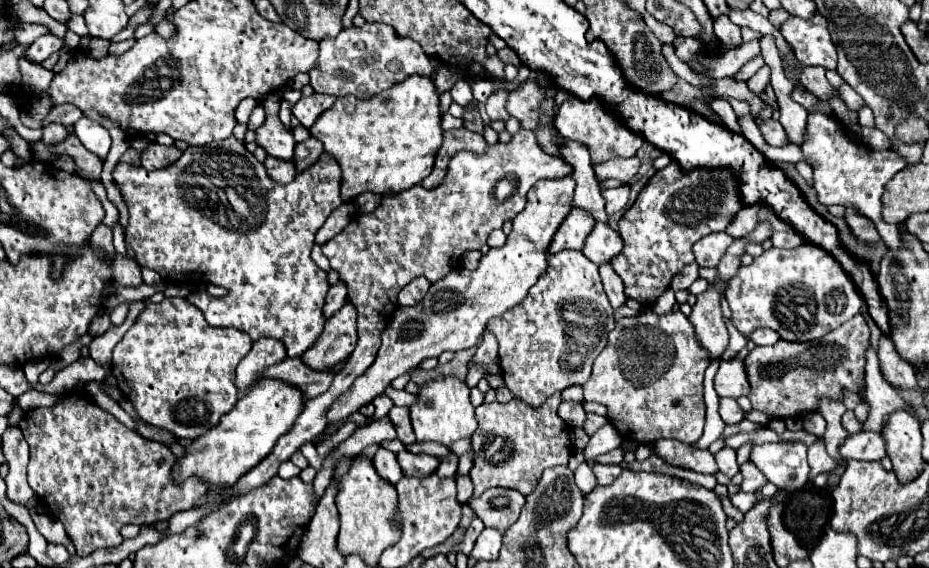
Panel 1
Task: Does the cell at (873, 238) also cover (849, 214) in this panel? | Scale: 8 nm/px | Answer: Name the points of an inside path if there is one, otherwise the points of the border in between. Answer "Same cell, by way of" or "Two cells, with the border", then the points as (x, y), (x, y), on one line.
Same cell, by way of (859, 228)

